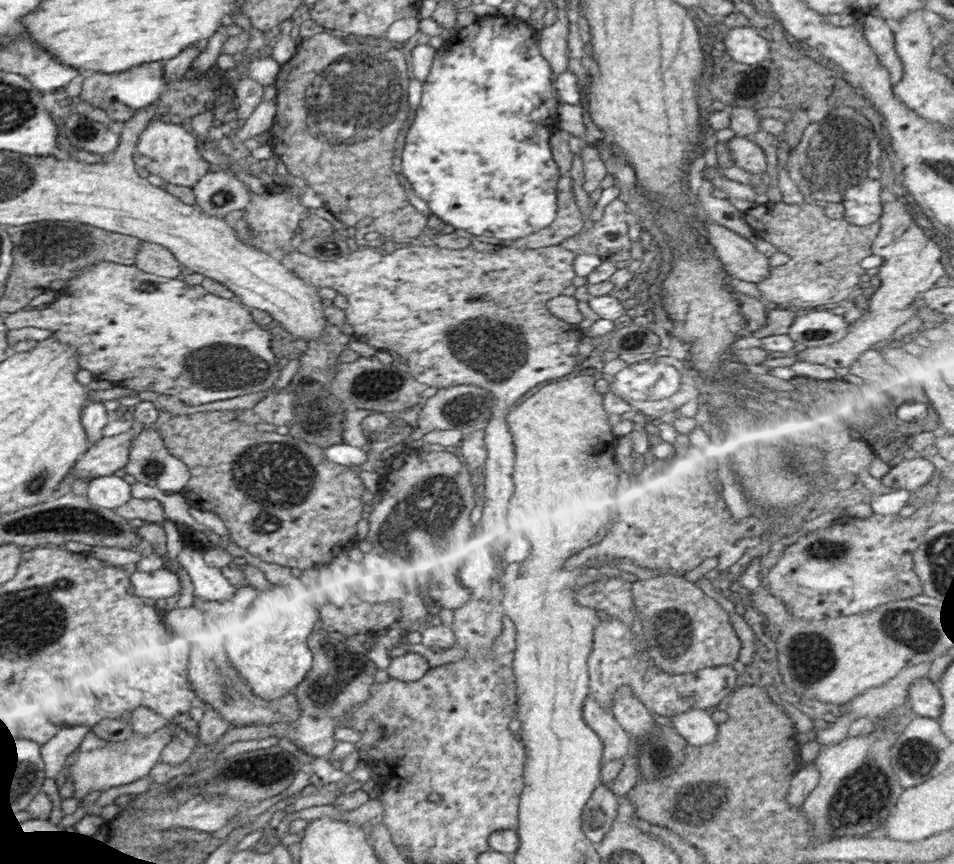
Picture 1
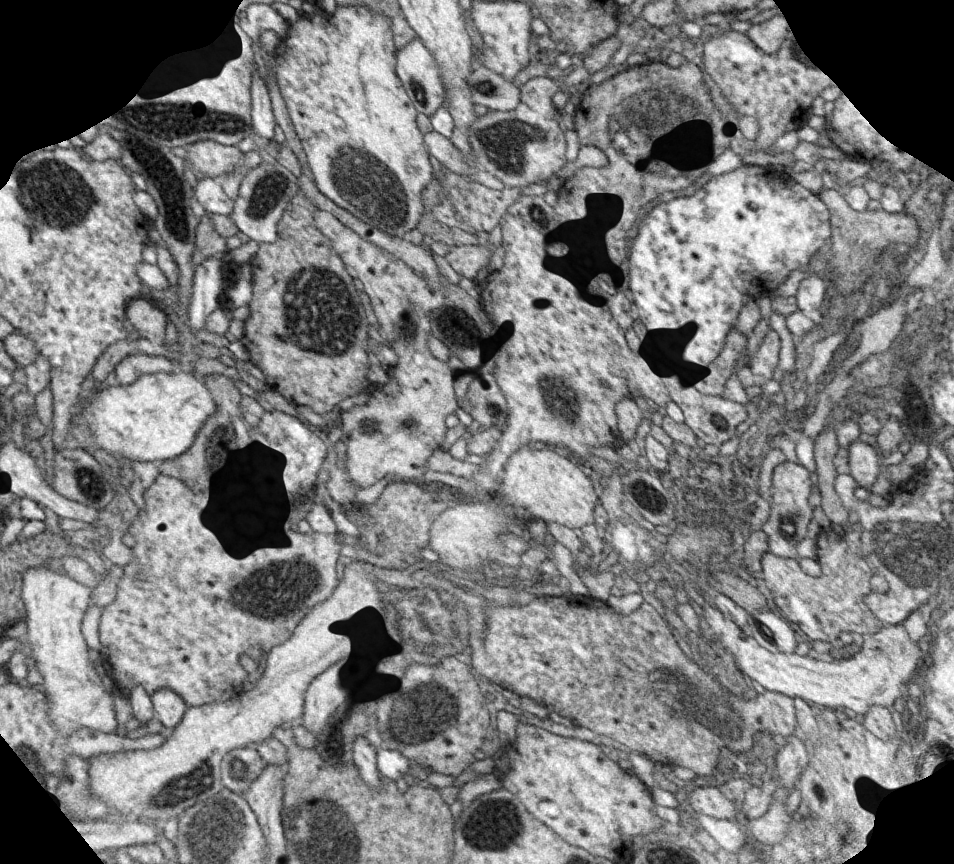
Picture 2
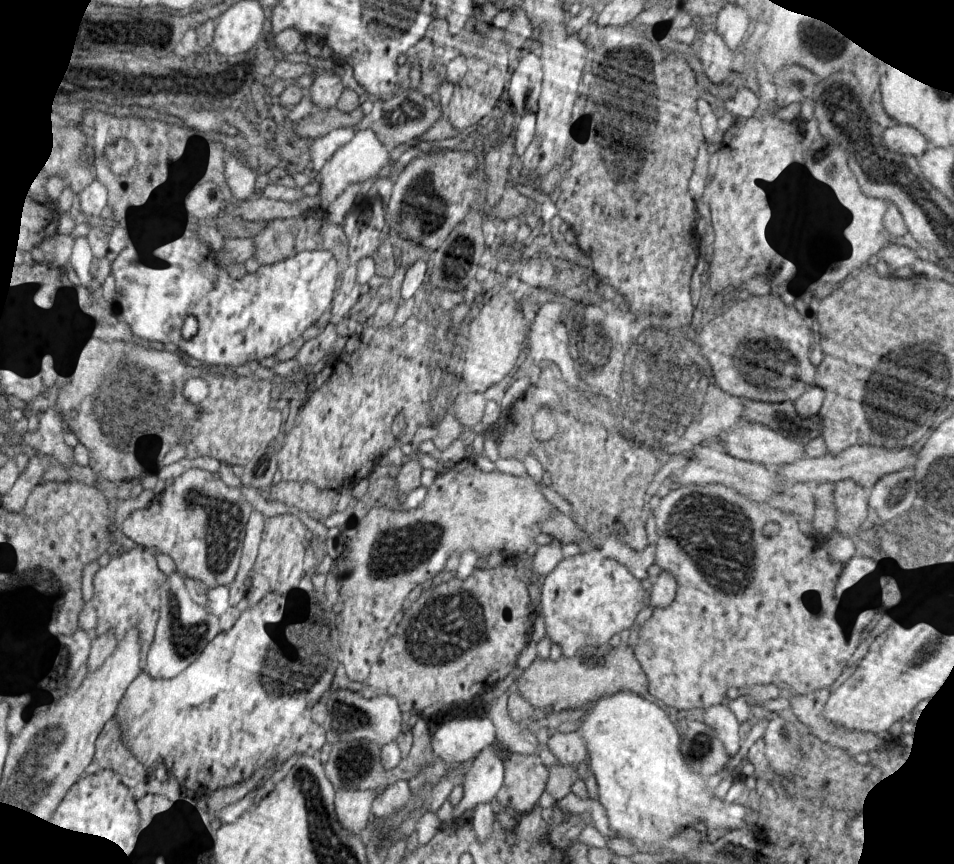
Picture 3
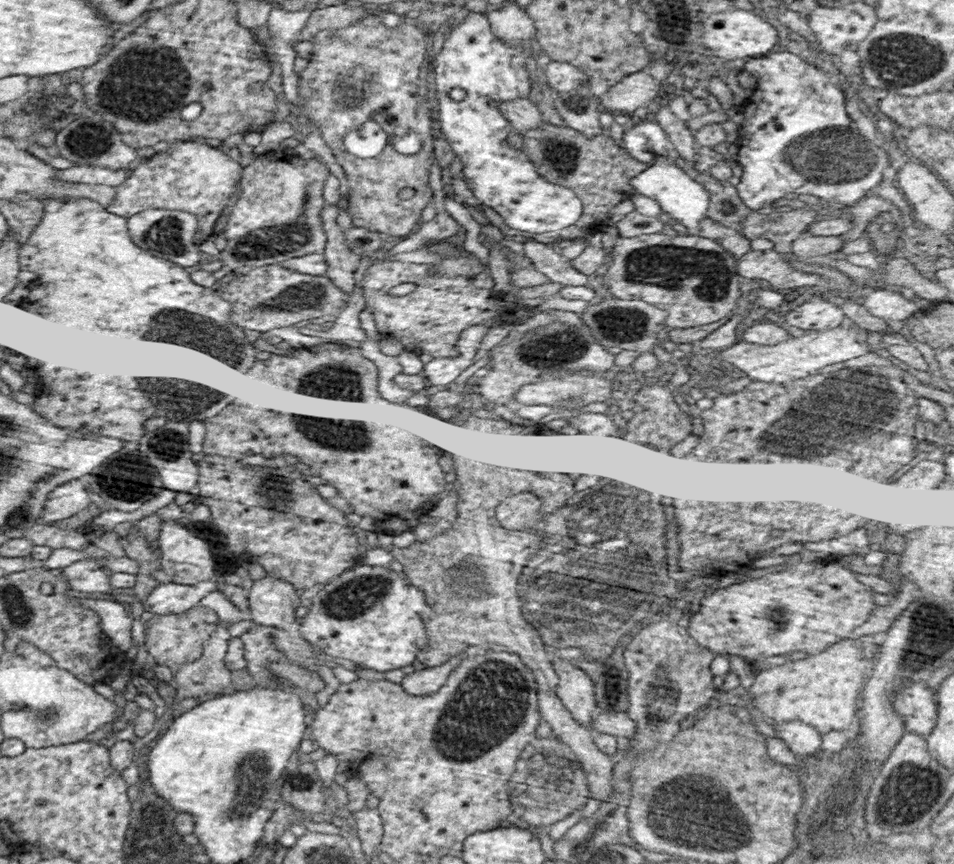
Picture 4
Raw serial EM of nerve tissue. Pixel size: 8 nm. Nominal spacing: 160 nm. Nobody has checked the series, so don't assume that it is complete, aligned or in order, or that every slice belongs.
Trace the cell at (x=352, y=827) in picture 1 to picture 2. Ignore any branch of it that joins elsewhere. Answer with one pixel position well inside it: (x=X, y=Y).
(x=56, y=605)

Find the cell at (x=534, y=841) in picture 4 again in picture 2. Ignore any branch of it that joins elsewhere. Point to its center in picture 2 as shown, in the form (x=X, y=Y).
(x=169, y=707)

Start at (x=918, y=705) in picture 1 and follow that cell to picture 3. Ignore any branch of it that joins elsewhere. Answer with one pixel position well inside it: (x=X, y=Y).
(x=902, y=139)

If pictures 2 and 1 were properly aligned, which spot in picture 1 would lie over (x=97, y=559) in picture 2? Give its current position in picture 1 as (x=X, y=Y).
(x=347, y=805)

